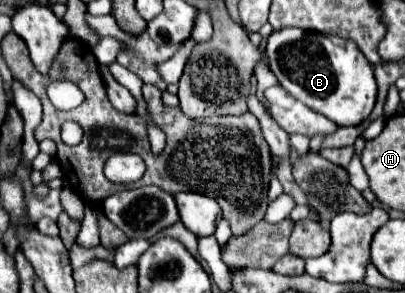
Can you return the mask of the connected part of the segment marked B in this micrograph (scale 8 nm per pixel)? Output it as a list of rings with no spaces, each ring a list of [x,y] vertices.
[[[297,27],[273,31],[267,39],[269,69],[275,73],[281,87],[309,109],[335,121],[355,121],[359,125],[369,117],[377,97],[377,83],[371,63],[353,45],[335,35],[323,35]]]

